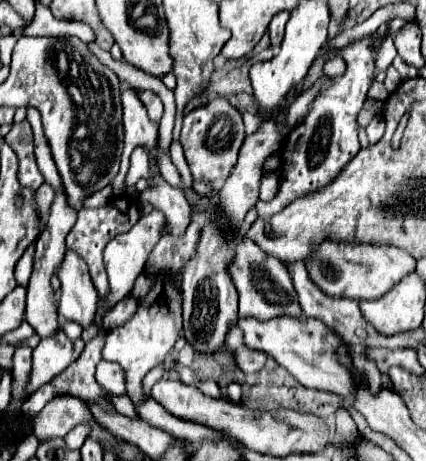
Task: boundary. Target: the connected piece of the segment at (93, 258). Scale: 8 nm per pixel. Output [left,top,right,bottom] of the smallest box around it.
[66,197,140,297]

